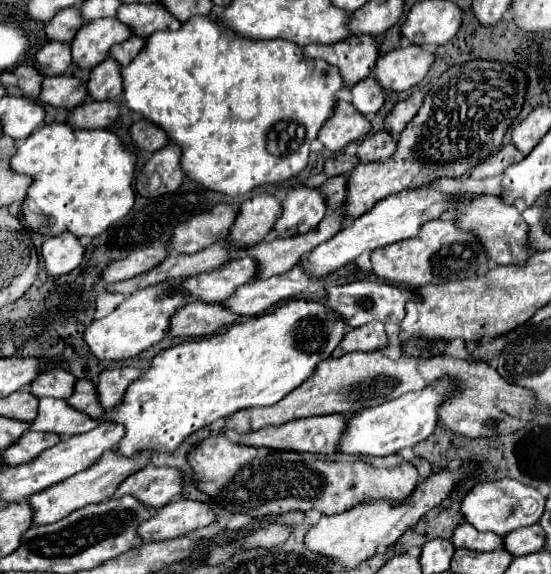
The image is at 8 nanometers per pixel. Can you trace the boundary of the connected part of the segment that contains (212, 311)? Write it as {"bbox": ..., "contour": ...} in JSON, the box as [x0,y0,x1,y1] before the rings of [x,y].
{"bbox":[171,300,239,338],"contour":[[[191,300],[177,314],[171,316],[171,336],[203,338],[215,334],[227,324],[237,322],[239,316],[229,312],[223,304],[205,304],[201,300]]]}

